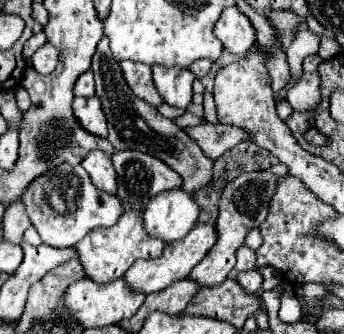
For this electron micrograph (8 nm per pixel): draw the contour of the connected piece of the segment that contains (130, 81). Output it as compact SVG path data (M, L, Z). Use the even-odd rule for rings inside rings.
M121 61L121 71L123 71L123 77L127 81L127 85L131 87L131 91L147 101L149 105L153 107L159 107L163 105L163 97L159 97L153 81L151 81L151 67L149 65L143 65L143 63L135 63L135 61Z

